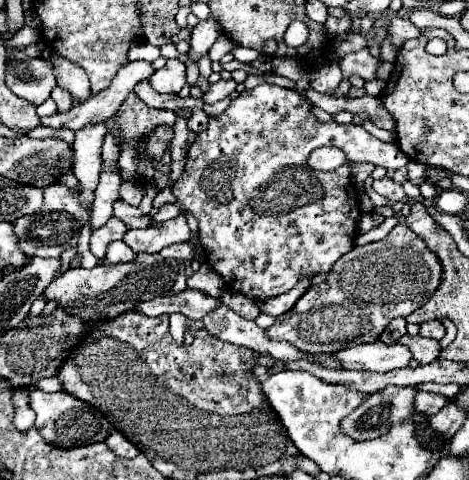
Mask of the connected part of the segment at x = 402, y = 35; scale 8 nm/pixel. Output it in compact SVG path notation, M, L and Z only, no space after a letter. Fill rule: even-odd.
M394 16L386 28L386 32L390 34L390 40L396 48L400 48L406 40L410 38L418 38L420 36L420 30L406 18L400 18L400 16Z

